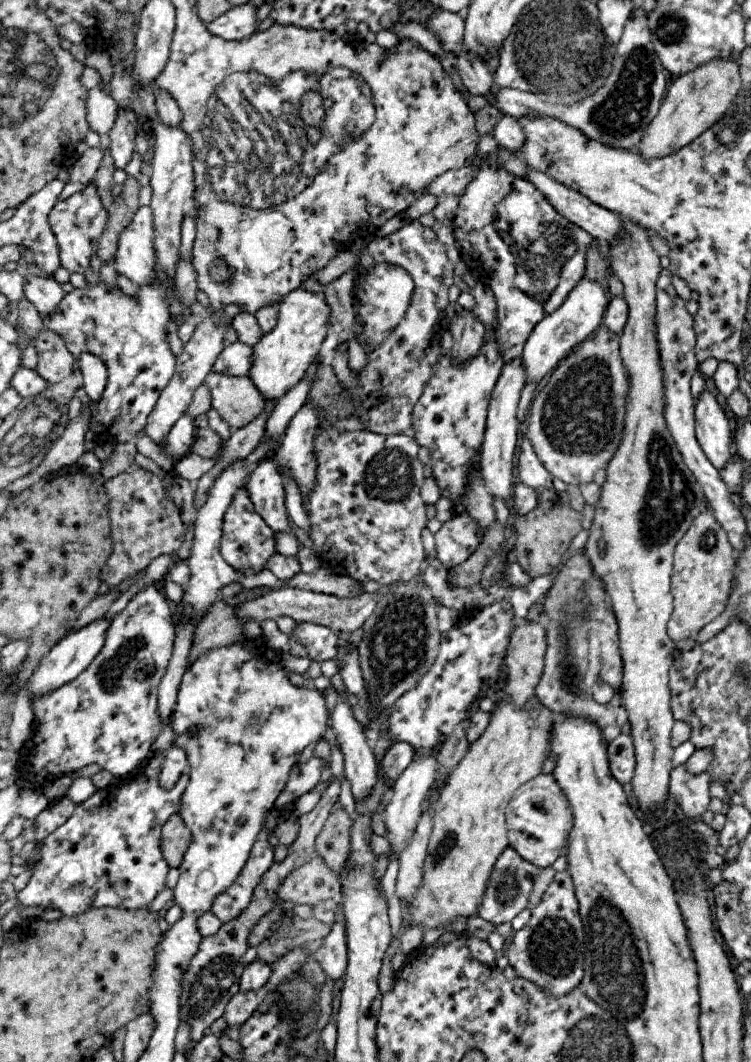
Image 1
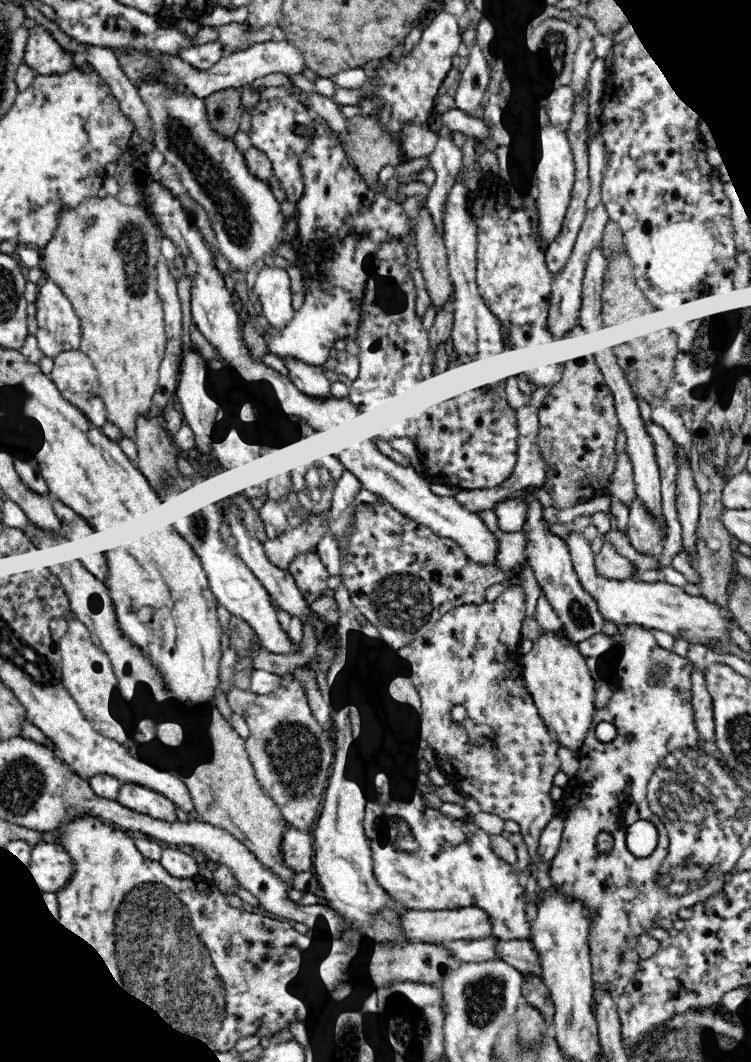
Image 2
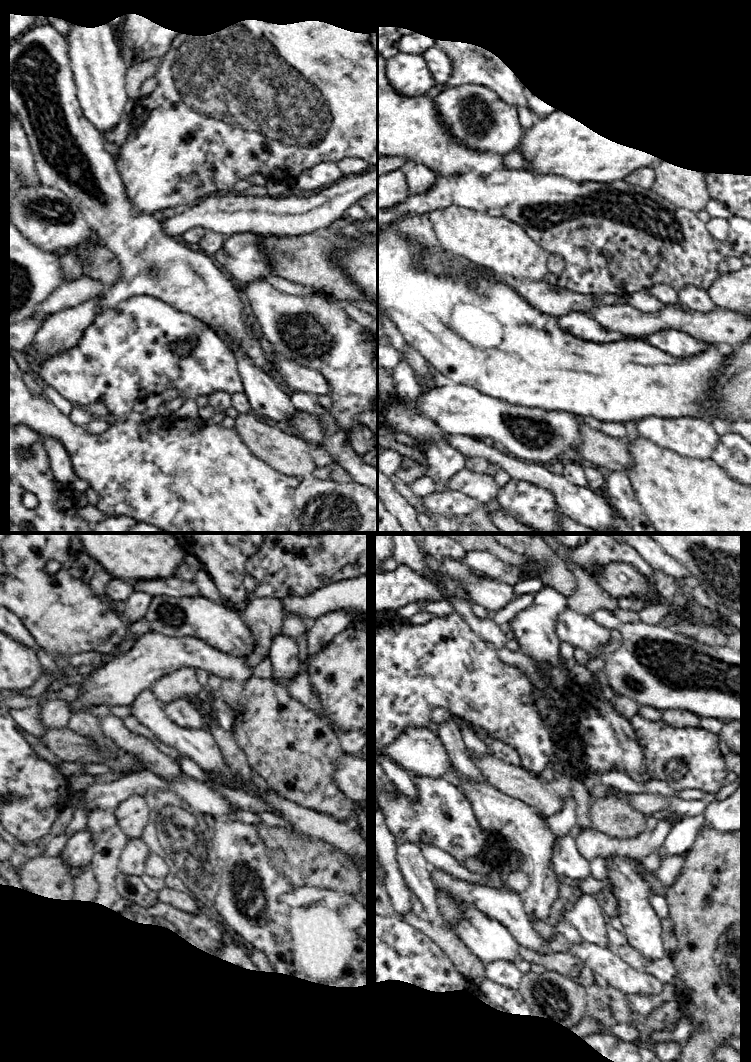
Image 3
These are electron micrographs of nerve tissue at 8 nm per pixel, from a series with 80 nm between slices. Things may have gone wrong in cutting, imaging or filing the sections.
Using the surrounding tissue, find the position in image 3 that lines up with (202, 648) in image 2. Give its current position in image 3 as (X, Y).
(438, 339)

